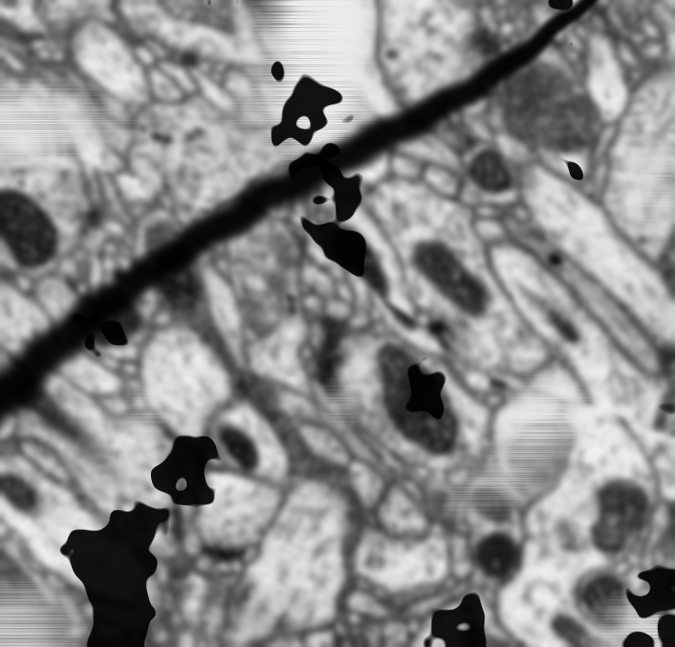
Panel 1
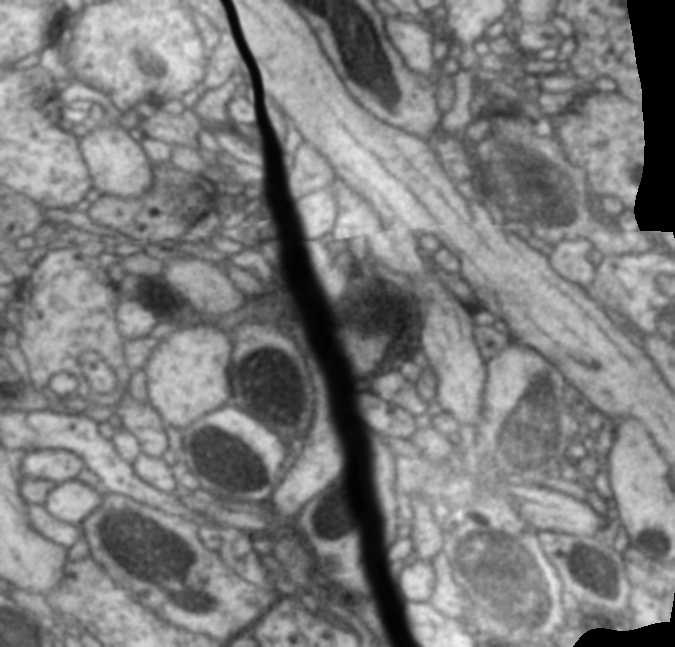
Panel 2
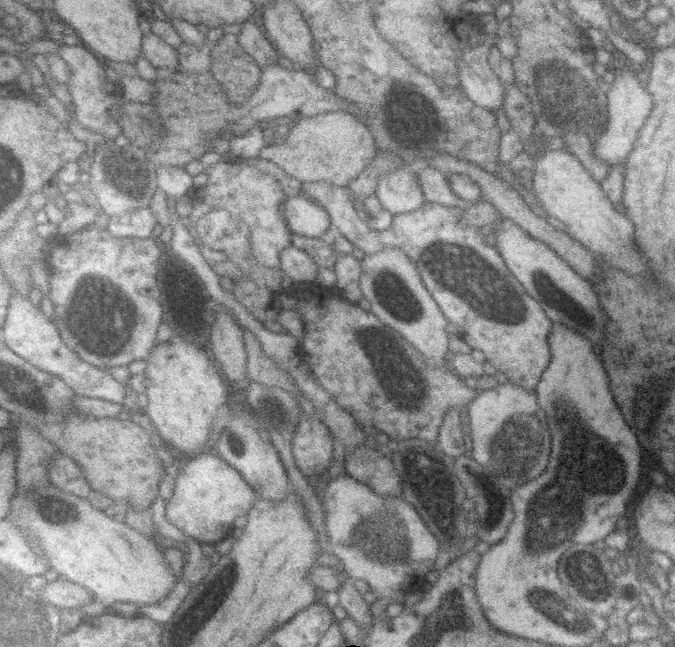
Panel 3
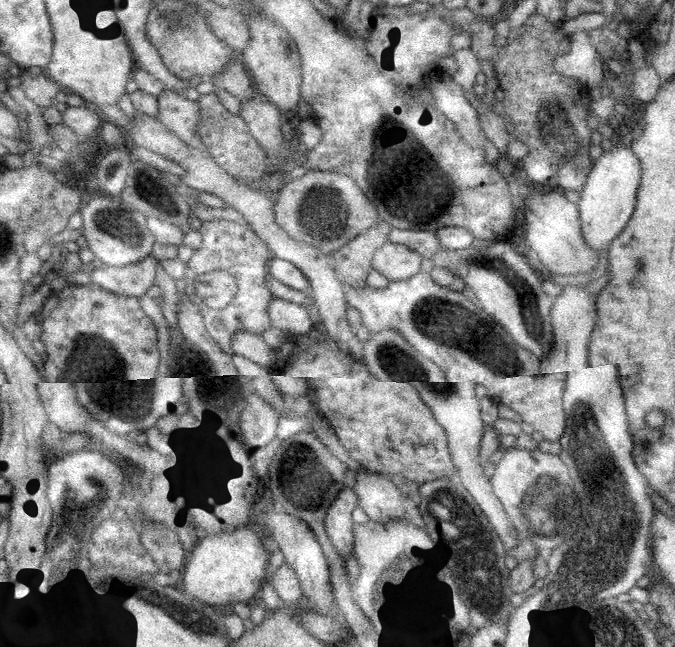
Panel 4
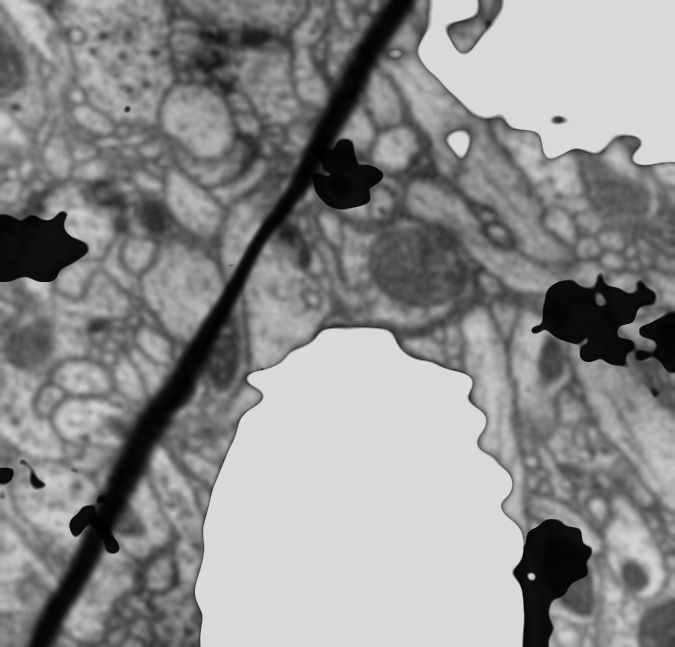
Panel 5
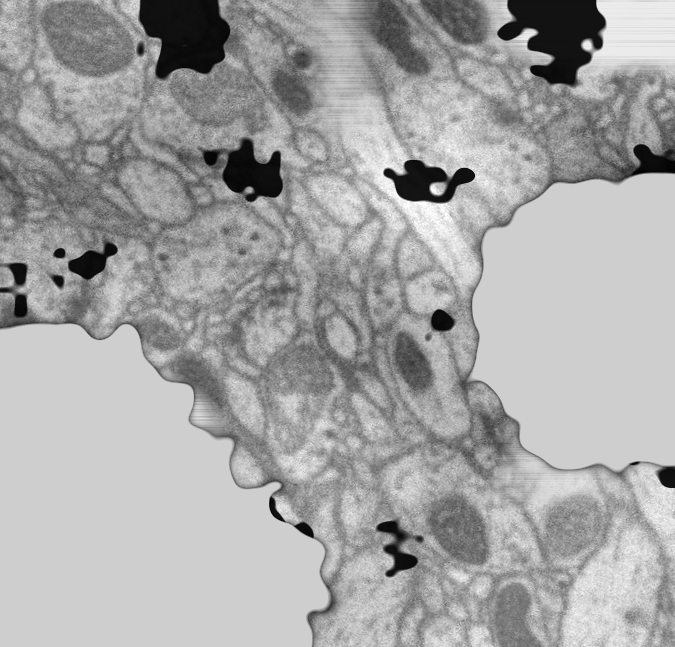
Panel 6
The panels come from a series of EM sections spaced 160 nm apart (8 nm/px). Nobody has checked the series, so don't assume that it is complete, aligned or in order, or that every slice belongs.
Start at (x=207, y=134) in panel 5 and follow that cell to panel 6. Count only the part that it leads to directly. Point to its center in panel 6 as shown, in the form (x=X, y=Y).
(x=161, y=194)

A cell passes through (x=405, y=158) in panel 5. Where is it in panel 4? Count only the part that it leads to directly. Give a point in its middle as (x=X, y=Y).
(x=400, y=263)

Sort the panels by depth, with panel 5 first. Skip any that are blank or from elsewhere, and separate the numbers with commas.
5, 2, 6, 1, 3, 4

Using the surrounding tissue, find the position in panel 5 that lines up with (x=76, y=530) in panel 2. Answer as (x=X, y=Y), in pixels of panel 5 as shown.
(x=72, y=452)

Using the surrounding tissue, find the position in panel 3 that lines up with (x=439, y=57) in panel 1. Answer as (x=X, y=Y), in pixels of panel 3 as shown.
(x=435, y=17)

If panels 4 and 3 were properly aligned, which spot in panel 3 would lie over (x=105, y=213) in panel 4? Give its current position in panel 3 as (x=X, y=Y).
(x=107, y=151)

